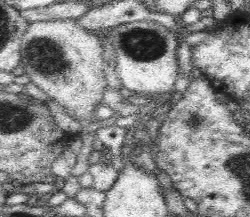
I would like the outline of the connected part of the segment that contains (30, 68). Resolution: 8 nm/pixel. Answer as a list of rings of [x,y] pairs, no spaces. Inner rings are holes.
[[[48,20],[47,22],[29,22],[23,33],[20,49],[24,74],[34,83],[48,99],[54,100],[64,108],[70,118],[78,121],[82,128],[98,121],[96,108],[102,105],[105,91],[108,89],[104,77],[106,63],[103,58],[103,47],[100,34],[95,34],[74,24],[74,20]]]

